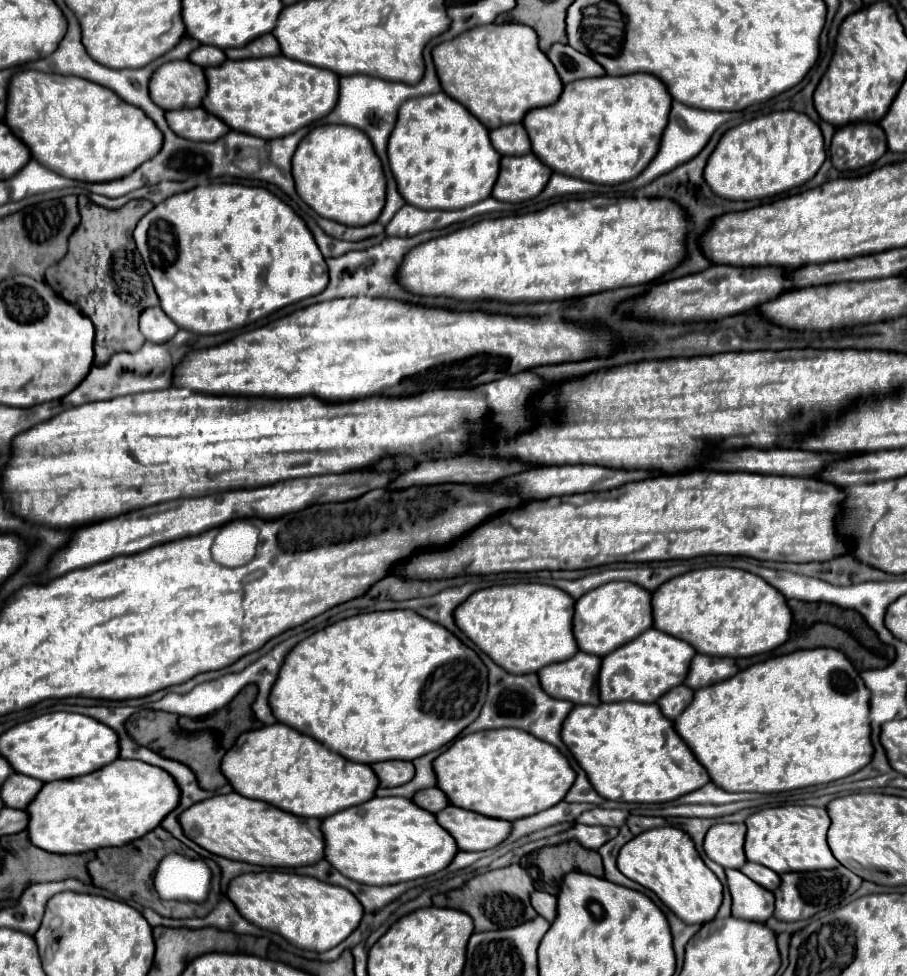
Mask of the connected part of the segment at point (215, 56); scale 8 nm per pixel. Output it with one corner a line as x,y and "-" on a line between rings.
199,46
197,50
193,50
193,52
189,54
189,62
197,64
197,66
201,66
201,68
219,66
223,60
225,60
223,50
221,50
221,48
215,48
215,46

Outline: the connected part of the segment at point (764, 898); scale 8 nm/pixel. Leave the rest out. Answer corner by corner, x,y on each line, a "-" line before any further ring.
725,870
733,896
733,916
743,920
767,922
773,916
773,894
747,878
741,870

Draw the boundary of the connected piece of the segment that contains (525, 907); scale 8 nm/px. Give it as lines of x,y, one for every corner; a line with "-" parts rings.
511,864
507,868
479,874
471,878
467,886
461,886
447,894
439,894
437,898
433,898
433,902
435,906
449,906
449,908
467,912
475,922
475,932
487,932
487,930
509,928
509,926
533,920
537,916
537,912
529,902
529,896
533,890
535,890
533,880
529,878
527,870
523,870
519,864

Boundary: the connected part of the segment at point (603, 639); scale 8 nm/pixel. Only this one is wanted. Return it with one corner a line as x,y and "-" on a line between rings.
609,582
575,600
573,614
573,636
577,648
599,658
607,656
615,648
631,642
635,636
643,634
653,626
651,616
651,592
639,588
631,582

